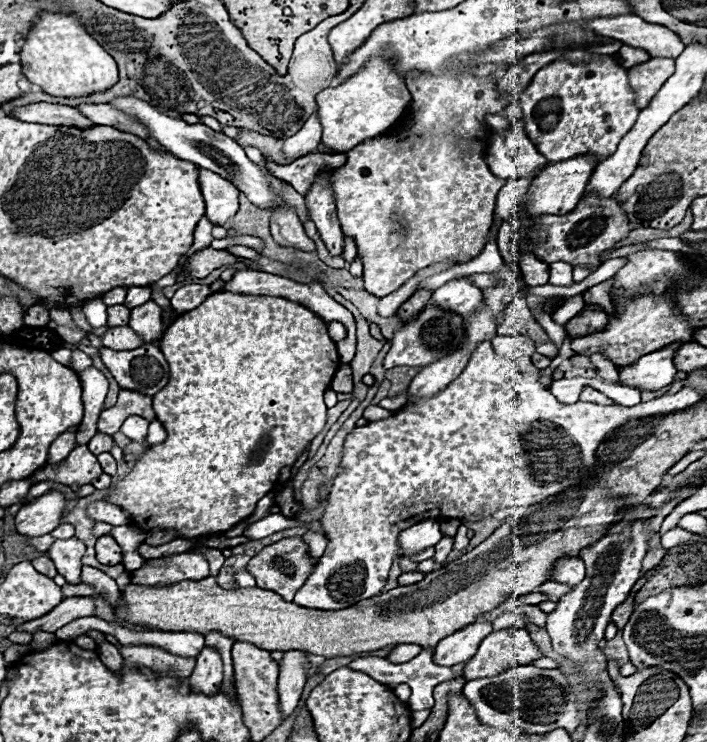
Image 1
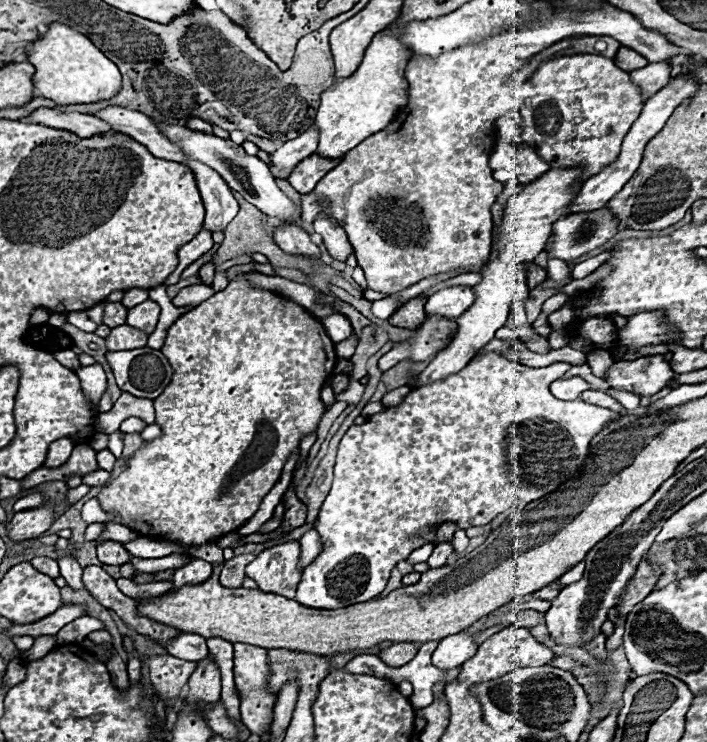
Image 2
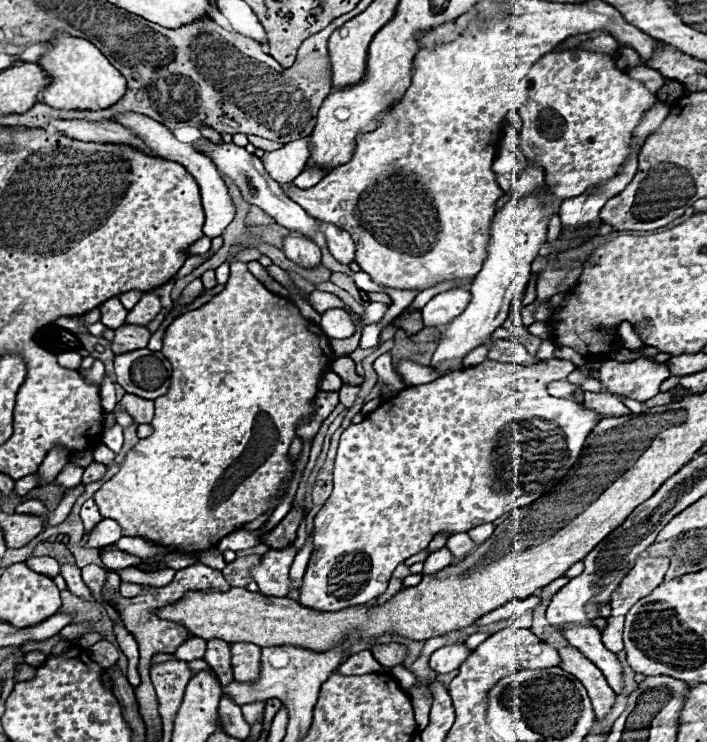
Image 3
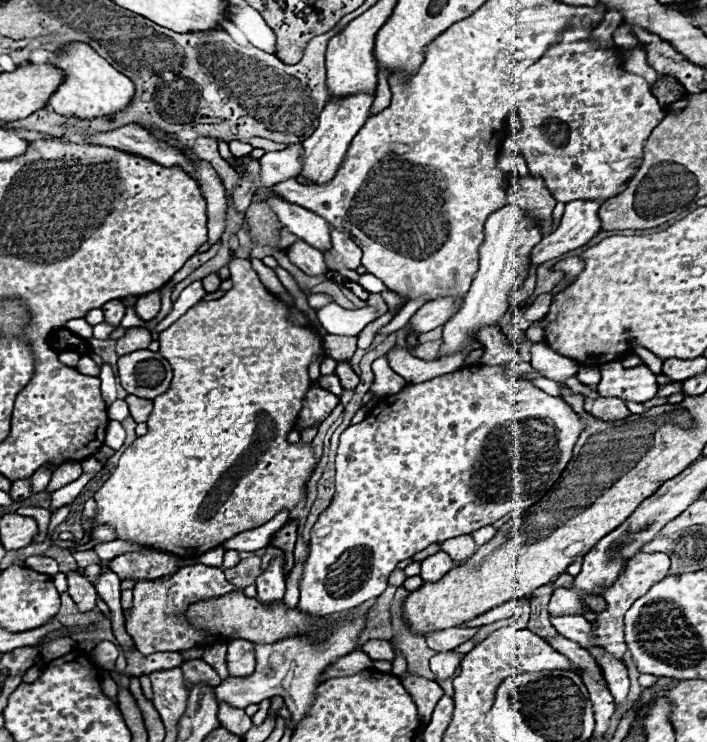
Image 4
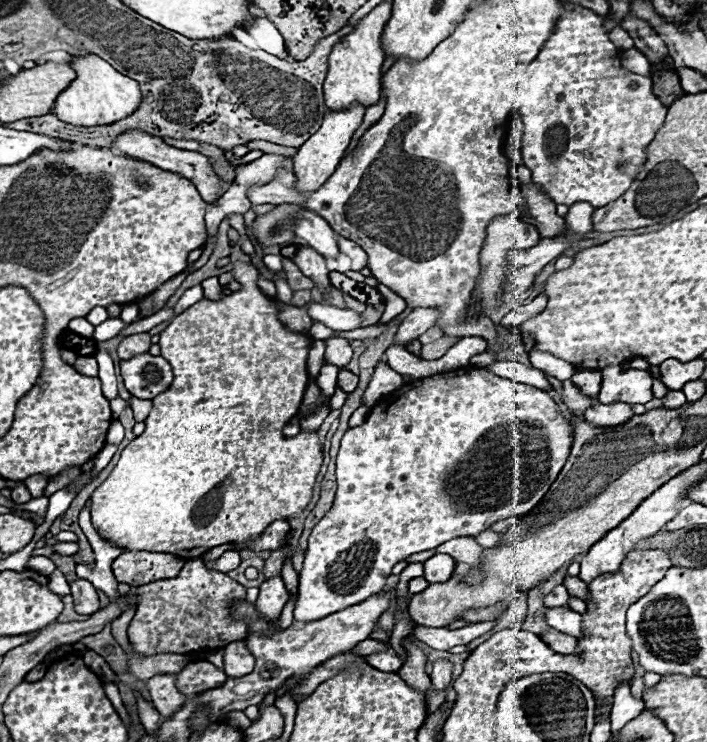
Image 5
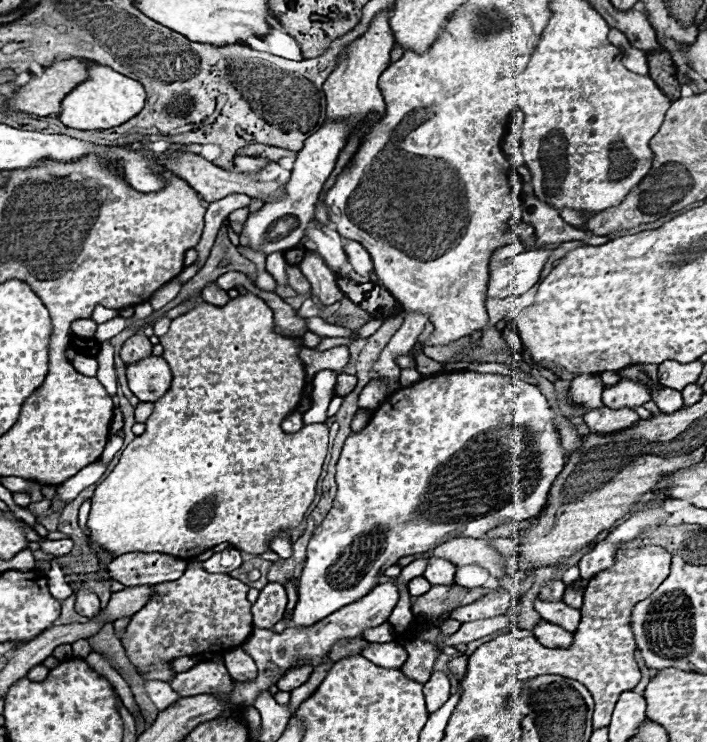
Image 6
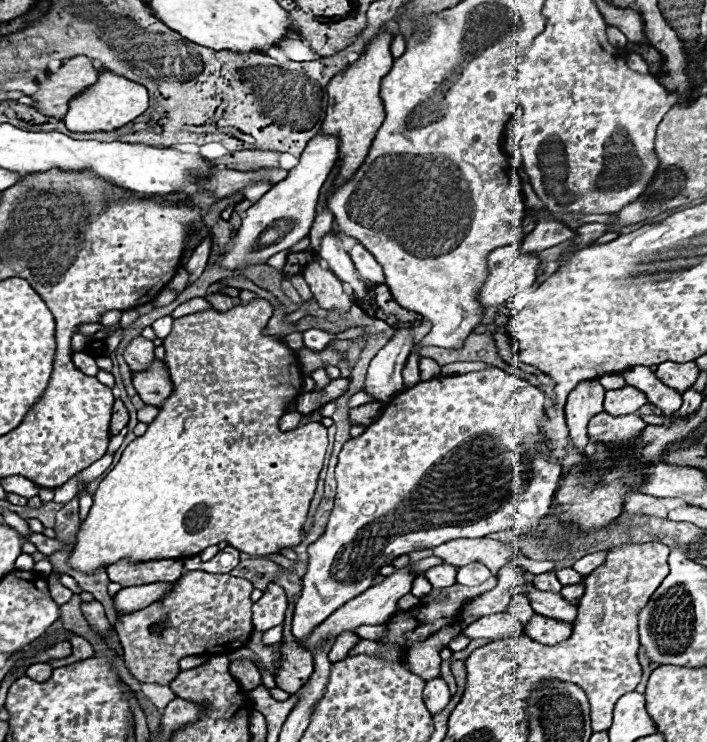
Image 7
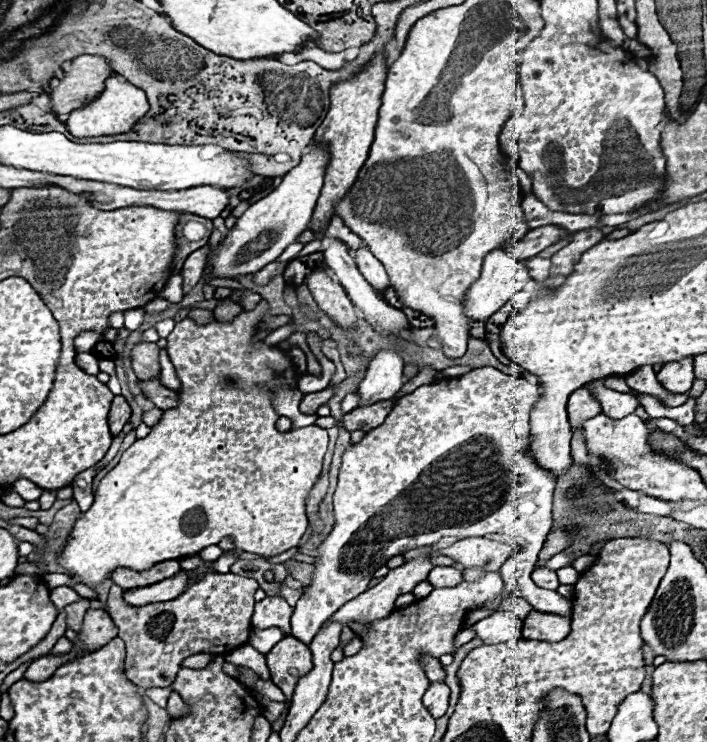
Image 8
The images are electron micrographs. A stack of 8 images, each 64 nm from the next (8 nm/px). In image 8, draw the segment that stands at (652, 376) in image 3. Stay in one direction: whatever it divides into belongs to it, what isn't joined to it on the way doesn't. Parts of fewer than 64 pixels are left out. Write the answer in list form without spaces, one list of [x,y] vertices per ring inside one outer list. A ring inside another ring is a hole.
[[[594,380],[588,386],[596,390],[596,398],[600,400],[602,412],[610,418],[624,418],[626,414],[632,414],[640,406],[638,396],[634,396],[630,392],[610,390],[602,384],[602,380]]]

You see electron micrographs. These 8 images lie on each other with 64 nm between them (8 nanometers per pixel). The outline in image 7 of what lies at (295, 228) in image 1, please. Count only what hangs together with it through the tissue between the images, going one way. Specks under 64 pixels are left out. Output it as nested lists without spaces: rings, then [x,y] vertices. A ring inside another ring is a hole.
[[[318,260],[308,262],[302,274],[310,284],[310,290],[320,308],[346,312],[352,306],[352,298],[342,290],[342,282],[328,268],[324,268],[322,262]]]

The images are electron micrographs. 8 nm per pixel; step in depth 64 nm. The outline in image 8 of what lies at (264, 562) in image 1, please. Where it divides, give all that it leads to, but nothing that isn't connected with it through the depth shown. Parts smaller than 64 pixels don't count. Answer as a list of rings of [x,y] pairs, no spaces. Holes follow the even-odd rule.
[[[266,596],[254,606],[252,626],[260,630],[276,626],[284,634],[290,634],[290,616],[292,616],[292,608],[286,604],[282,596]]]

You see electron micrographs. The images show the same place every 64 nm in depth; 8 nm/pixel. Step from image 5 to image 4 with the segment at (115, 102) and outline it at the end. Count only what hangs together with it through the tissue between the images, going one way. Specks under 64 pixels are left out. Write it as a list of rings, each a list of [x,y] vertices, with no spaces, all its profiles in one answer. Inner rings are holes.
[[[72,42],[64,46],[52,64],[64,72],[62,84],[48,100],[48,106],[52,106],[58,114],[78,118],[106,116],[114,110],[124,110],[134,96],[134,84],[130,82],[130,78],[112,68],[92,46],[86,46],[84,42]]]

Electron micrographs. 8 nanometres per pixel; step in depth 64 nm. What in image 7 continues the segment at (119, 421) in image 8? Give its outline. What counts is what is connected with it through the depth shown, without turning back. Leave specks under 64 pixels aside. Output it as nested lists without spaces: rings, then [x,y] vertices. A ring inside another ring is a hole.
[[[116,400],[113,404],[112,416],[110,420],[110,434],[115,436],[128,424],[128,410],[124,408],[124,404],[120,400]]]

